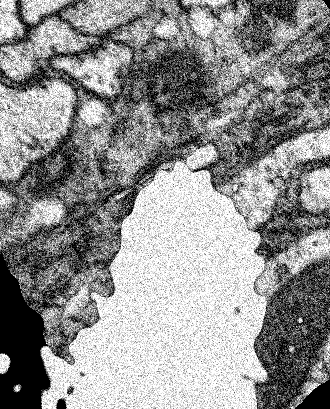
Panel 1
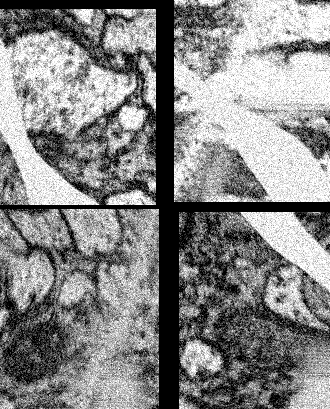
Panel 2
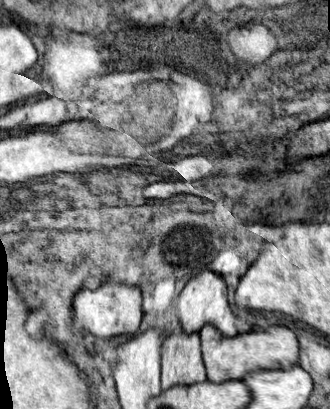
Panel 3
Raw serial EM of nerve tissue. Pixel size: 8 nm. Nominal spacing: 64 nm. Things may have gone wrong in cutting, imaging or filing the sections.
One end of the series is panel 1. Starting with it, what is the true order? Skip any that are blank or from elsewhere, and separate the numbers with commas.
1, 2, 3

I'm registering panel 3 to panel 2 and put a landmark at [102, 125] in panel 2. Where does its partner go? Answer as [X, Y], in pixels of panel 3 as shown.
[255, 253]

